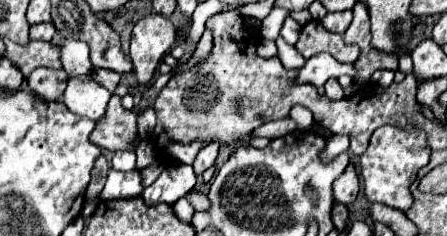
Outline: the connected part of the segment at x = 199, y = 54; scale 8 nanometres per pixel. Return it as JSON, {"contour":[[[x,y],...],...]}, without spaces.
{"contour":[[[205,31],[203,37],[201,37],[201,41],[199,41],[199,45],[197,45],[197,49],[195,49],[195,53],[193,53],[193,59],[191,59],[189,63],[177,67],[172,72],[172,77],[183,70],[191,69],[191,67],[197,65],[201,59],[205,59],[205,57],[209,55],[209,51],[211,51],[211,39],[213,39],[213,37],[211,37],[211,31]]]}

